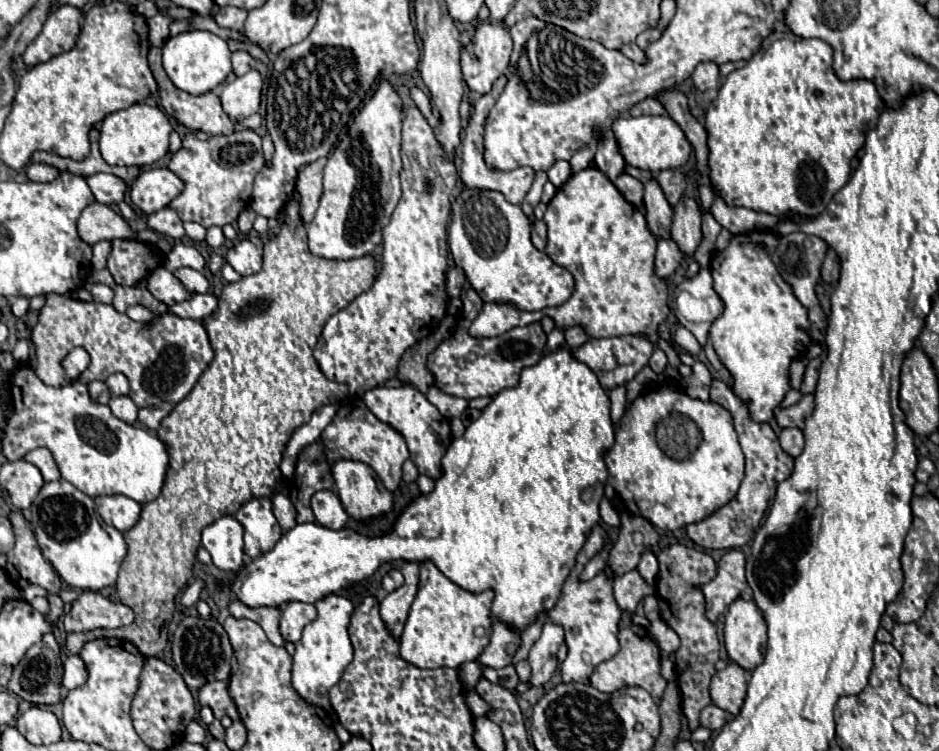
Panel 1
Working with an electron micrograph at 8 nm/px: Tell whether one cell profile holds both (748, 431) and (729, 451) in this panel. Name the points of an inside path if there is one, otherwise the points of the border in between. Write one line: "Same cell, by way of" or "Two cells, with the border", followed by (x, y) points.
Two cells, with the border (723, 506), (735, 497), (741, 486), (741, 481), (743, 481), (744, 477), (745, 456), (734, 428), (733, 416), (722, 405), (710, 400)

